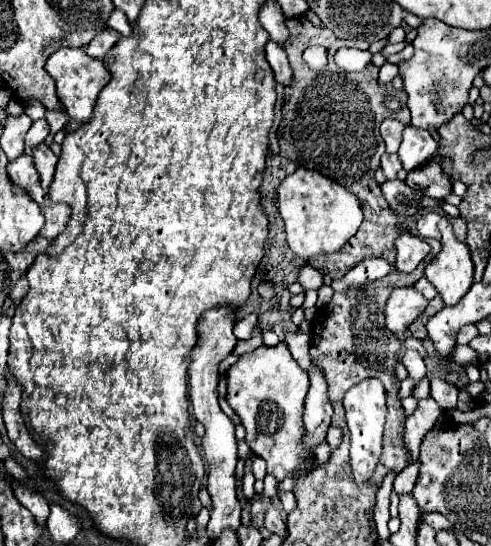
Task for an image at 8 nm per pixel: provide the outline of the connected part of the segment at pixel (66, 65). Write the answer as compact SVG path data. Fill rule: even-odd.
M59 49L49 59L45 69L57 83L57 97L63 103L67 115L75 121L91 121L93 109L101 89L111 81L111 73L105 69L103 61L95 61L85 53L85 49Z

